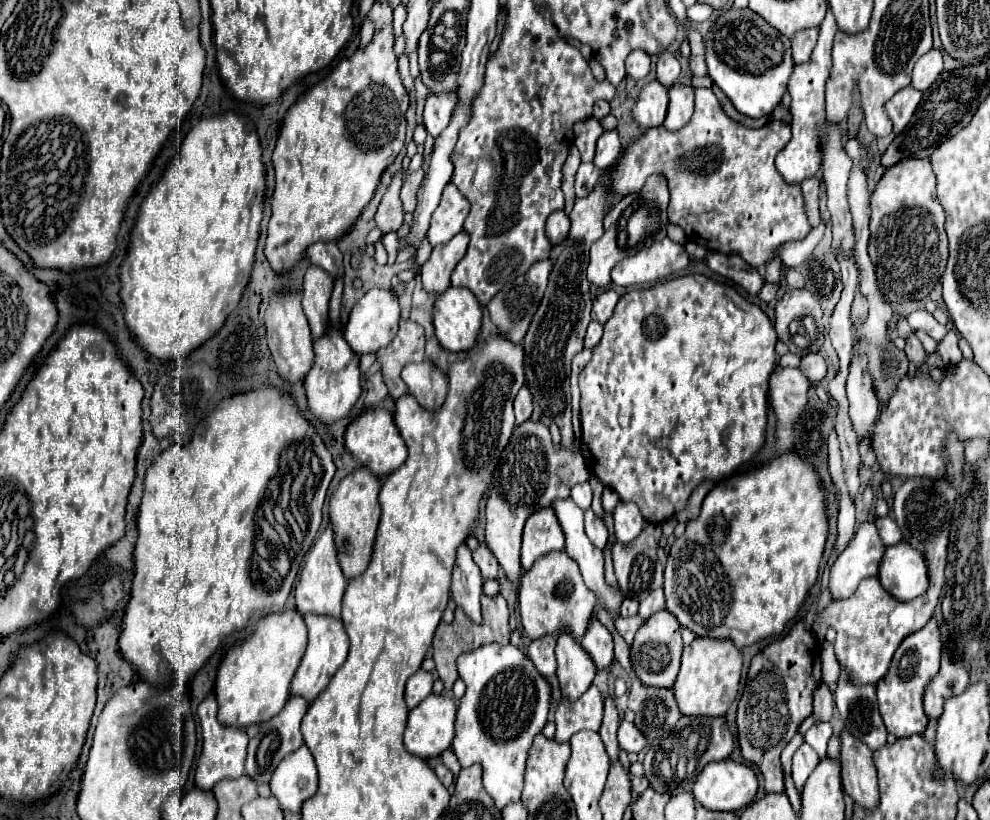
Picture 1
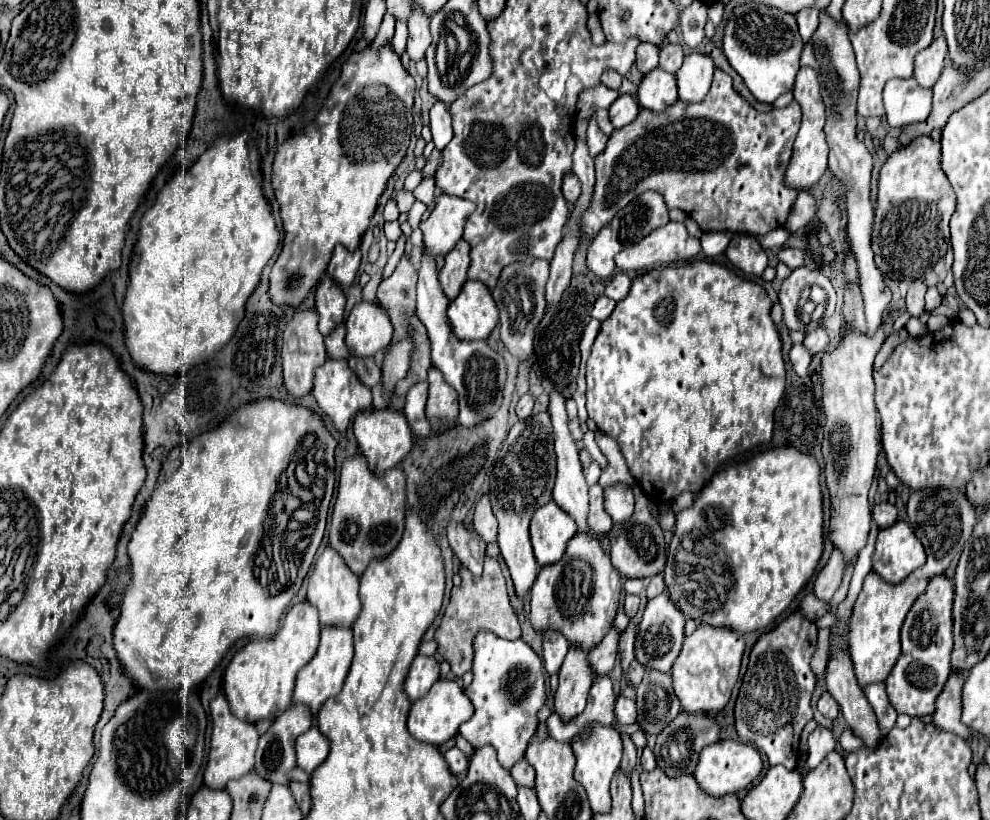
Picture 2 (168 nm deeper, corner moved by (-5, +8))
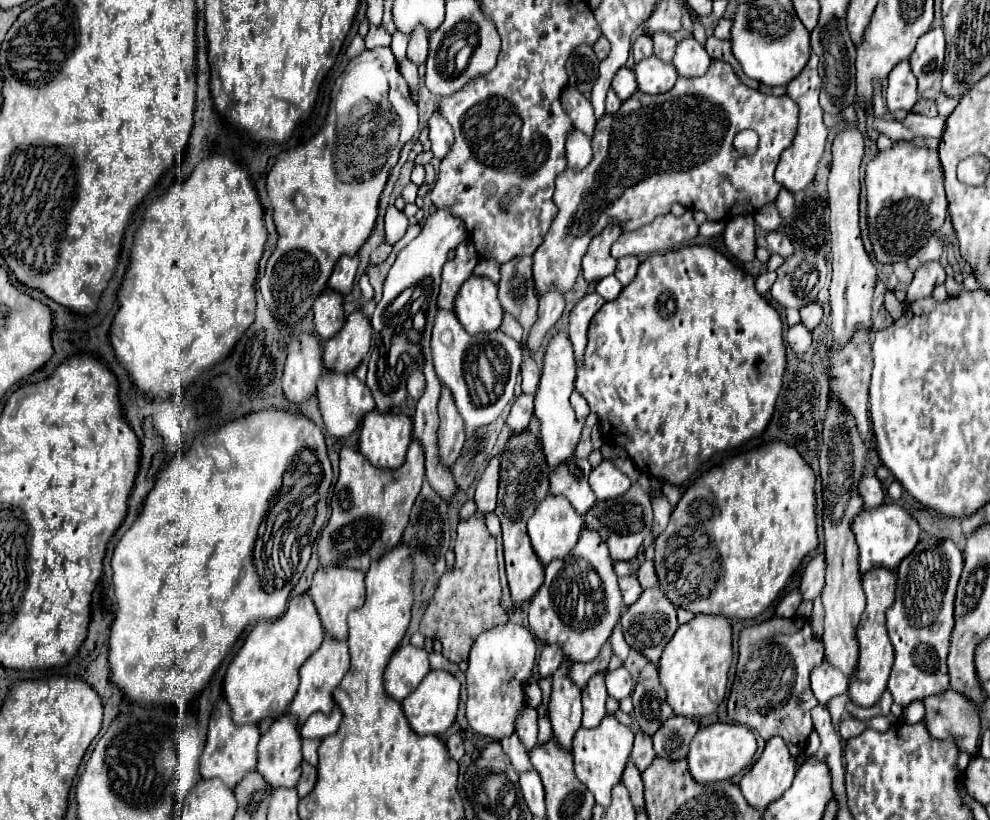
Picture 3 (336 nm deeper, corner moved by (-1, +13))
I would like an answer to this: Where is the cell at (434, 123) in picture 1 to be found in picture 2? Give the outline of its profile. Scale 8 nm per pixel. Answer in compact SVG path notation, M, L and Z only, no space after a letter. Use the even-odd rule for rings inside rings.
M435 101L431 111L429 111L429 117L431 117L431 133L433 133L433 143L435 143L435 149L441 151L445 149L445 145L451 141L453 137L453 129L451 129L451 113L449 113L449 107L443 103L443 101Z

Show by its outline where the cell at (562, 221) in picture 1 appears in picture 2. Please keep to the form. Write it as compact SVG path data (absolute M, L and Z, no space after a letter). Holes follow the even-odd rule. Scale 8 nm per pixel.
M573 173L567 175L565 181L563 181L563 197L565 197L565 201L567 203L575 203L577 197L579 197L579 193L581 193L581 187L579 187L577 177Z

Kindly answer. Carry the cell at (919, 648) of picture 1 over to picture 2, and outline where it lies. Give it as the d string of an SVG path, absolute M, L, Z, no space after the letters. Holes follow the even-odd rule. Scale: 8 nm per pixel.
M939 575L929 581L925 595L921 595L907 613L907 619L901 629L901 657L885 681L889 701L899 715L923 717L931 715L935 709L935 699L951 673L949 665L953 649L951 607L953 607L953 583L945 575Z

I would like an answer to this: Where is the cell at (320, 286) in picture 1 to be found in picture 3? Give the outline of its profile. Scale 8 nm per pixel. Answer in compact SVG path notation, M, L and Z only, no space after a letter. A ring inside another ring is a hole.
M327 288L313 304L315 314L315 332L319 338L329 340L333 338L341 326L345 324L345 312L343 312L343 296Z

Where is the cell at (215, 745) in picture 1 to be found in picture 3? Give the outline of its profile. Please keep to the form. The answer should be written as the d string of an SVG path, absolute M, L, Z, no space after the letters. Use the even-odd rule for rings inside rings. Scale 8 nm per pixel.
M221 698L215 704L215 710L209 720L209 734L207 734L207 744L201 754L201 776L207 778L221 778L229 788L233 788L245 774L253 772L257 766L257 744L259 744L261 732L257 724L245 724L245 726L235 726L231 720L231 710L229 704Z

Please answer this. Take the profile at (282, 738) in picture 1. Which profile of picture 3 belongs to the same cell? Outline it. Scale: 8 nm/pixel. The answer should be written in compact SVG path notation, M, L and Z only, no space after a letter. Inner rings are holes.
M289 714L277 718L261 736L257 772L273 788L295 788L301 778L301 734Z

